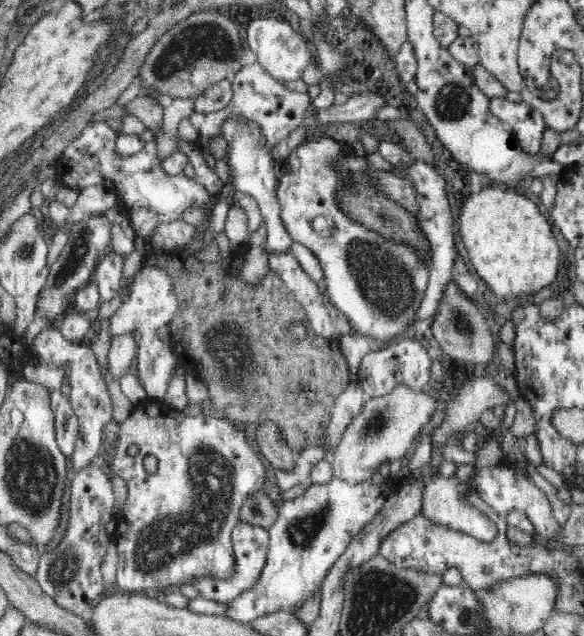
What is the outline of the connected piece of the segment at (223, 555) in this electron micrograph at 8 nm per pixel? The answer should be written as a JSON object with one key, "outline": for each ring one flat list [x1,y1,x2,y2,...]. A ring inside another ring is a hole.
{"outline":[[148,399,143,400,140,404,134,405,131,409,130,416,126,421,122,422,119,428,120,432,116,449,113,451,113,456,110,457,109,461,112,462,114,473,126,480,129,496,126,498,123,509,119,510,116,514,117,526,113,532,113,541,118,554,116,588,122,592,130,591,138,594,150,594,153,592,154,594,158,594,178,587,182,583,196,582,202,577,227,579,229,576,233,576,233,572,235,572,235,555,233,555,231,536,234,526,240,521,239,509,243,506,243,502,249,500,253,494,257,494,257,492,262,490,266,478,264,461,259,459,259,456,251,447,252,438,249,430,217,414,202,412,197,417,192,417,191,414,185,414,179,409,169,408,167,402,164,400],[129,444,138,444,139,454,137,456,131,457,127,453],[147,454,153,454,155,458,158,458,158,469,156,473,149,473,145,469,145,465,143,465,143,460,145,460]]}

